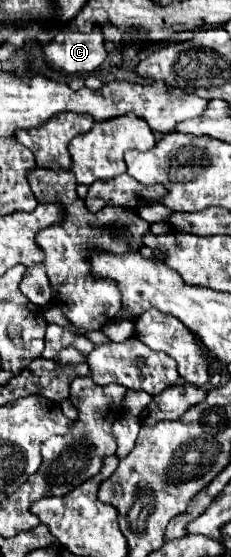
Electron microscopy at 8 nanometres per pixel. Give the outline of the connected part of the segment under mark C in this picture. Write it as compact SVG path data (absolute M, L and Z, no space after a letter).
M94 26L92 32L60 30L44 48L44 54L54 70L64 74L90 74L106 58L102 28Z

